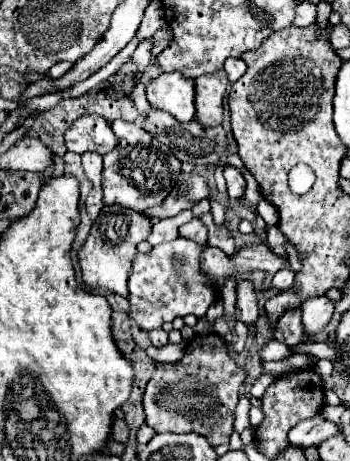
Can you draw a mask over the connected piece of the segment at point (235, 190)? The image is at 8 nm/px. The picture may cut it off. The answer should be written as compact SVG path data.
M227 165L223 169L223 177L227 181L227 195L229 195L229 199L241 199L245 195L245 179L243 179L241 171L231 167L231 165Z

